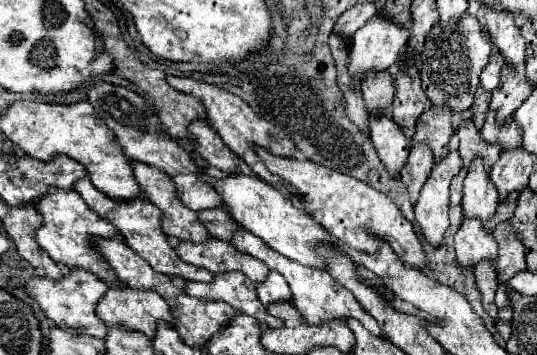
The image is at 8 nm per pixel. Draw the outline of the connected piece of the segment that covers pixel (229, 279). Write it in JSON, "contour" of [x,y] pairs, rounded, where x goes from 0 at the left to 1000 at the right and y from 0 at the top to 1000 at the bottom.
{"contour":[[[406,766],[399,772],[395,794],[343,794],[343,823],[365,839],[417,845],[436,873],[477,896],[492,918],[503,918],[503,913],[507,924],[525,918],[525,907],[518,896],[507,896],[495,879],[495,862],[484,856],[484,845],[477,839],[469,789],[462,800],[462,783],[454,783],[451,766]]]}

